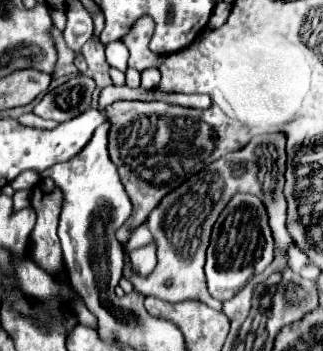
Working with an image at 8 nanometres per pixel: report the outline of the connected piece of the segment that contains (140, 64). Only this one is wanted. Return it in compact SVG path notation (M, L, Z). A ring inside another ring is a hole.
M143 16L143 18L139 18L139 22L135 22L131 32L125 38L121 38L127 44L130 60L134 60L134 63L128 63L128 66L139 72L143 72L147 68L159 68L165 60L165 56L157 56L149 48L149 42L151 42L151 36L155 30L153 26L155 26L153 20L149 16Z

